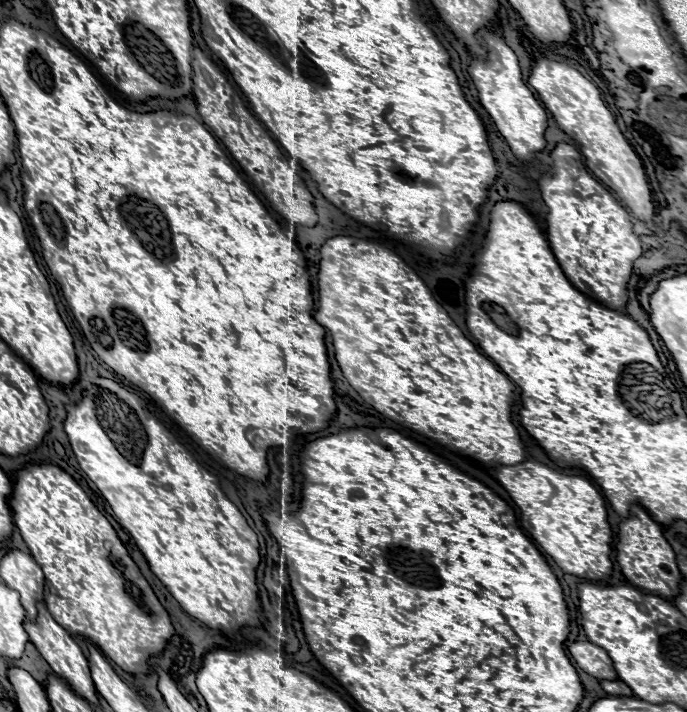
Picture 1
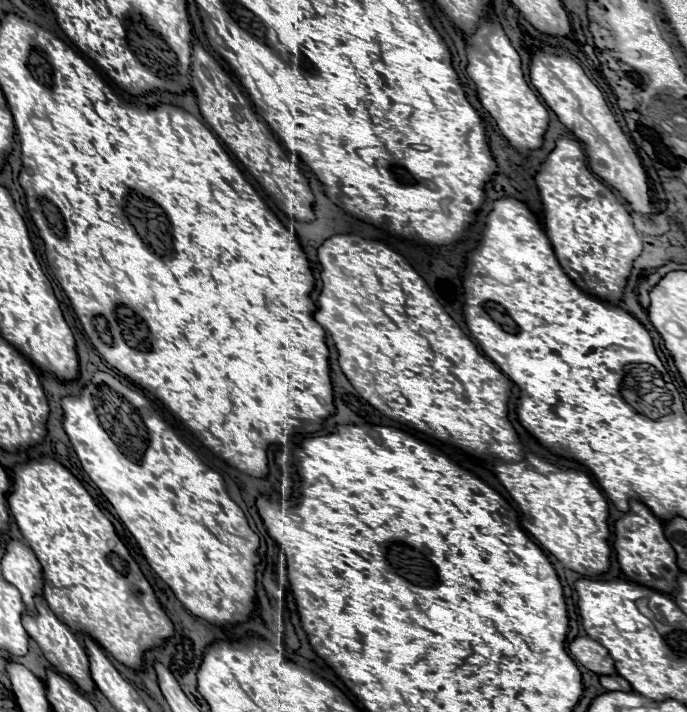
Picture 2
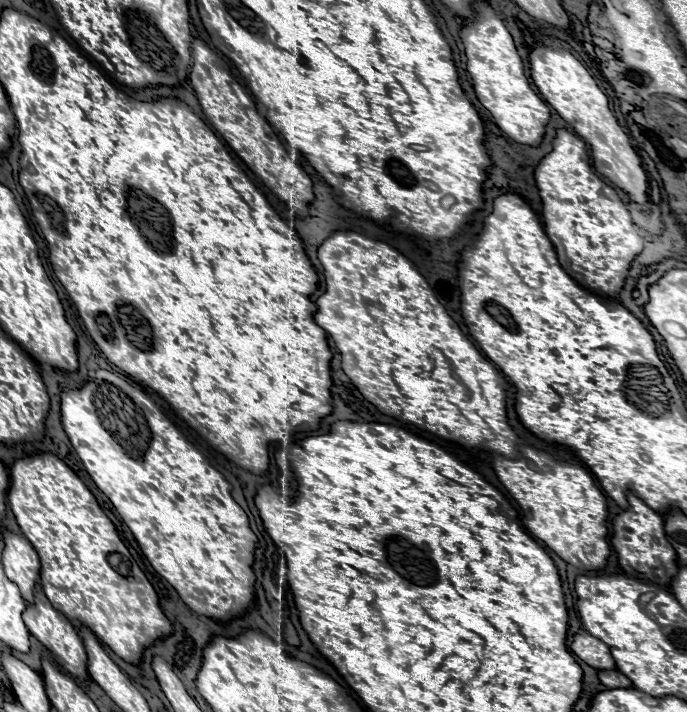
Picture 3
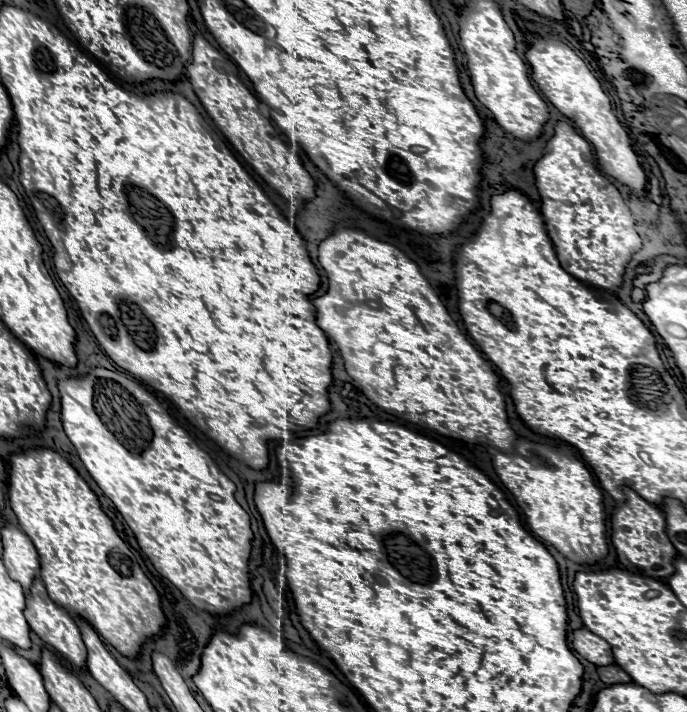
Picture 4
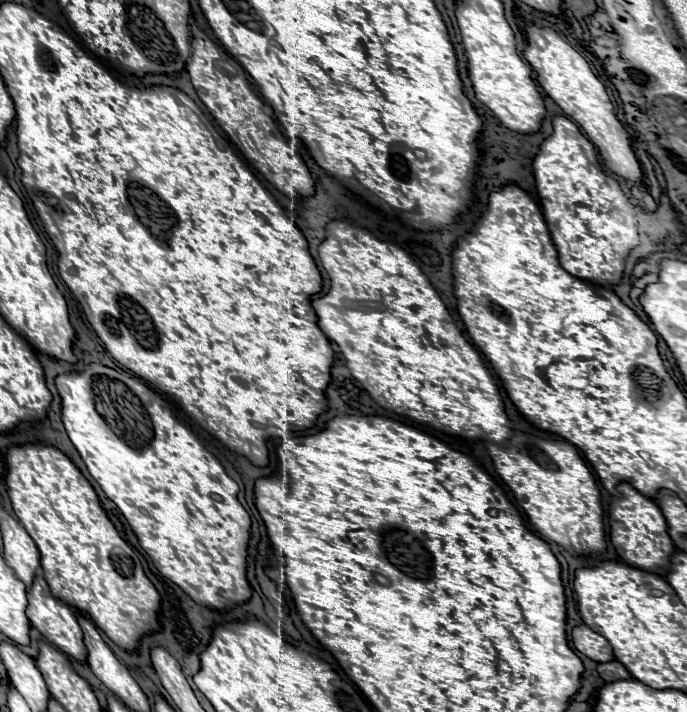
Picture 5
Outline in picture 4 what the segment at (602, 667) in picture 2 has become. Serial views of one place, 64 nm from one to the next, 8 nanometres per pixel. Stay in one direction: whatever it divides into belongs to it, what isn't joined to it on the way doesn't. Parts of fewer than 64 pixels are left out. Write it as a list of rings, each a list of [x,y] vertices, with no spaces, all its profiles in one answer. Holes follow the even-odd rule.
[[[586,628],[574,630],[572,646],[582,658],[586,658],[588,662],[592,662],[596,666],[614,664],[614,656],[612,656],[610,644],[602,642],[602,638],[598,638],[596,634],[590,634],[590,630],[586,630]]]

